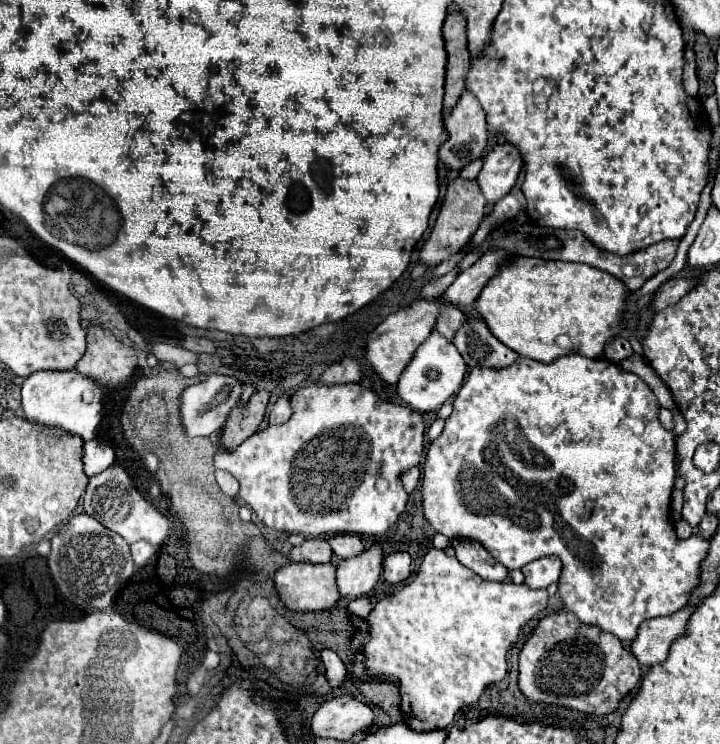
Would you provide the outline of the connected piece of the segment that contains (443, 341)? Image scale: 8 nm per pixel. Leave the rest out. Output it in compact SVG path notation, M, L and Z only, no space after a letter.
M434 329L430 337L418 347L414 357L406 365L406 369L402 371L396 383L396 391L400 399L414 411L430 413L430 411L440 409L444 401L450 399L460 389L464 375L466 375L466 363L460 359L456 347Z

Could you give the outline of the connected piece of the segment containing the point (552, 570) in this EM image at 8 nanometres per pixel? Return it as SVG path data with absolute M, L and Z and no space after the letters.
M552 555L536 559L534 563L526 563L526 567L522 567L522 573L526 577L524 583L534 589L546 589L550 583L558 581L560 569L562 569L562 563Z

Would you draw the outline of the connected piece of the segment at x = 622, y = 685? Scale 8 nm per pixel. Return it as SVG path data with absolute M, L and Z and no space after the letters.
M572 611L540 619L518 657L518 685L522 693L540 703L560 705L592 715L608 715L642 677L636 657L620 639L596 625L582 623Z

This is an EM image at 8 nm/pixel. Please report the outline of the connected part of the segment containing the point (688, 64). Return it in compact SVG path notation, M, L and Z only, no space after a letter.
M692 49L684 51L684 75L682 85L686 95L698 95L698 77L696 77L696 55Z

